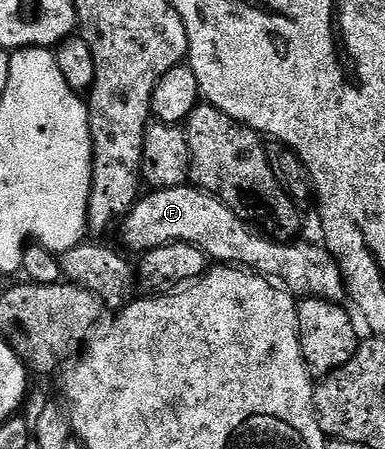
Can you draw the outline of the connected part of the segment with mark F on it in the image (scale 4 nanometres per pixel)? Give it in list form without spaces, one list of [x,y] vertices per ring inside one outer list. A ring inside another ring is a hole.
[[[191,184],[170,187],[169,189],[152,189],[145,192],[137,200],[136,206],[120,222],[118,226],[119,233],[120,241],[125,245],[123,248],[129,254],[143,255],[151,249],[157,249],[170,243],[190,243],[201,249],[204,256],[213,262],[227,263],[233,267],[239,267],[245,271],[267,277],[279,288],[291,293],[293,298],[317,297],[323,301],[340,303],[346,297],[344,275],[337,268],[336,261],[333,260],[327,249],[319,244],[316,244],[317,246],[307,245],[306,242],[300,241],[301,239],[293,240],[291,243],[271,240],[257,232],[253,226],[244,224],[242,219],[238,219],[238,215],[234,215],[234,211],[230,211],[230,207],[226,207],[221,203],[219,197],[214,197],[211,193],[205,193],[203,189],[193,187]]]

